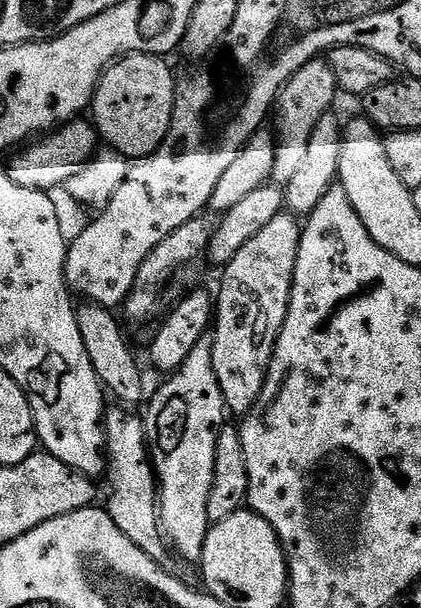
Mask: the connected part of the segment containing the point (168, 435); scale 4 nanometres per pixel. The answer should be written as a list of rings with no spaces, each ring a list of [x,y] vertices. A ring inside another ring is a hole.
[[[207,337],[196,341],[196,349],[192,349],[192,353],[188,353],[188,361],[184,361],[181,371],[173,372],[169,376],[170,379],[162,387],[162,392],[155,397],[150,403],[150,408],[144,414],[144,422],[146,425],[146,437],[150,449],[150,458],[154,464],[154,473],[158,481],[158,518],[162,525],[162,534],[169,546],[182,559],[194,559],[194,561],[201,560],[204,553],[204,541],[208,537],[210,528],[212,526],[210,518],[208,517],[208,497],[212,493],[212,481],[216,473],[216,445],[218,444],[218,435],[221,433],[224,424],[227,422],[228,408],[224,401],[224,393],[220,389],[220,381],[216,381],[216,373],[212,365],[212,349],[214,348],[213,338]]]

